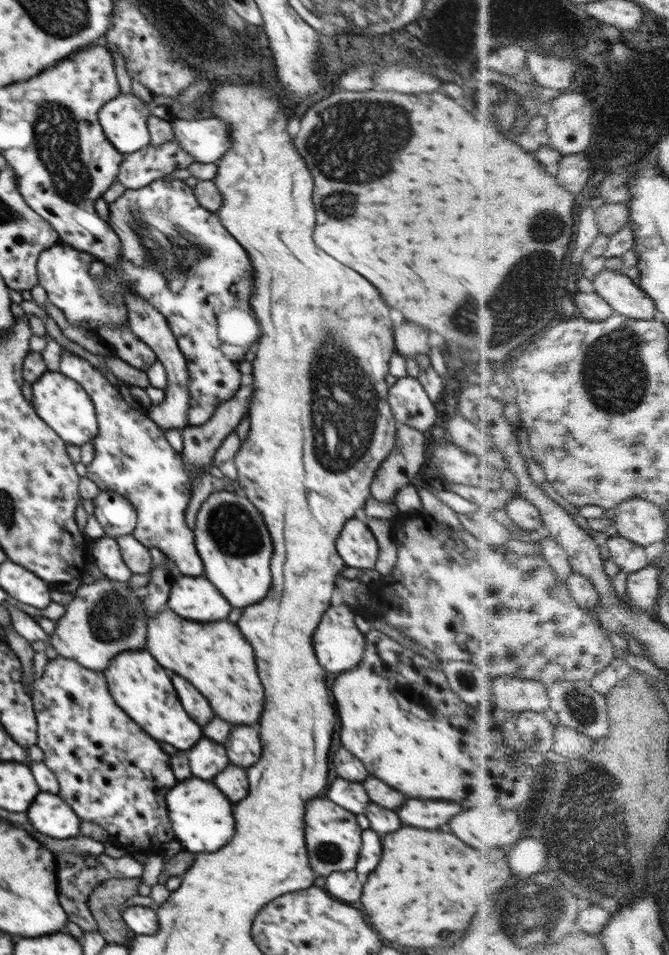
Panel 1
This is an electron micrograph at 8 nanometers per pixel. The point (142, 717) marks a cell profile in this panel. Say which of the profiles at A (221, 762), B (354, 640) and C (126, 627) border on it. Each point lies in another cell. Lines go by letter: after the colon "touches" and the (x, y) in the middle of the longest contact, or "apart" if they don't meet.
A: touches (194, 745)
B: apart
C: touches (116, 654)

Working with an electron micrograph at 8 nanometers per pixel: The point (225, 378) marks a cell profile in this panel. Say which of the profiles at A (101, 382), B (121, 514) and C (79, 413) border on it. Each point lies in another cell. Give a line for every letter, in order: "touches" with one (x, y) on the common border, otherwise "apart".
A: apart
B: apart
C: apart

